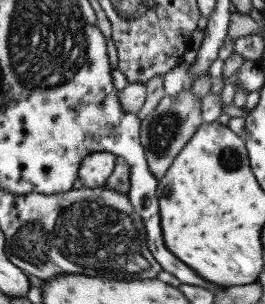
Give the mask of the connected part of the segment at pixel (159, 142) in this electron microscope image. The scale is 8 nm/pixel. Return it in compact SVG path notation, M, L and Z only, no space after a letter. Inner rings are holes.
M191 89L173 96L164 96L150 114L142 120L142 144L146 149L151 171L159 179L165 178L171 164L190 143L191 138L202 127L203 101Z

